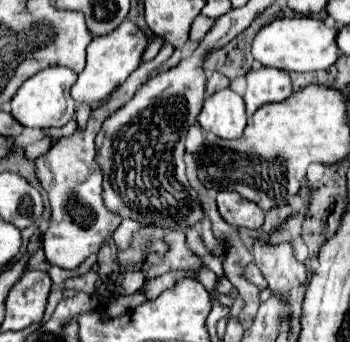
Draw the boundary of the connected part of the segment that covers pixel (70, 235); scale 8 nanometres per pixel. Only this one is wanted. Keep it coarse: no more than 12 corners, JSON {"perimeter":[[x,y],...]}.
{"perimeter":[[170,44],[116,88],[84,130],[36,158],[52,204],[44,252],[78,268],[122,222],[104,206],[94,138],[172,56]]}

